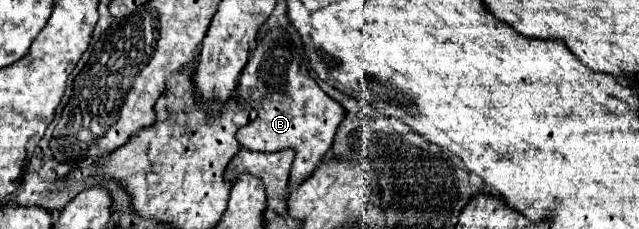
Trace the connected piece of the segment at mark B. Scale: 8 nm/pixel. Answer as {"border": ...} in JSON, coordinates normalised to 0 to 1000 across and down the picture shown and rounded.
{"border":[[[430,118],[421,144],[415,144],[415,162],[408,162],[374,336],[374,380],[371,380],[371,424],[377,450],[387,450],[393,467],[402,476],[402,520],[396,520],[393,537],[387,537],[383,555],[374,563],[374,624],[377,642],[390,651],[390,659],[440,659],[449,642],[459,642],[465,659],[459,729],[455,729],[455,808],[468,808],[474,782],[480,782],[487,764],[487,747],[502,712],[502,694],[512,677],[512,659],[518,651],[524,572],[531,555],[531,537],[540,511],[540,476],[518,432],[496,362],[493,345],[484,328],[474,249],[462,223],[462,197],[455,188],[455,170],[449,162],[446,127]]]}

